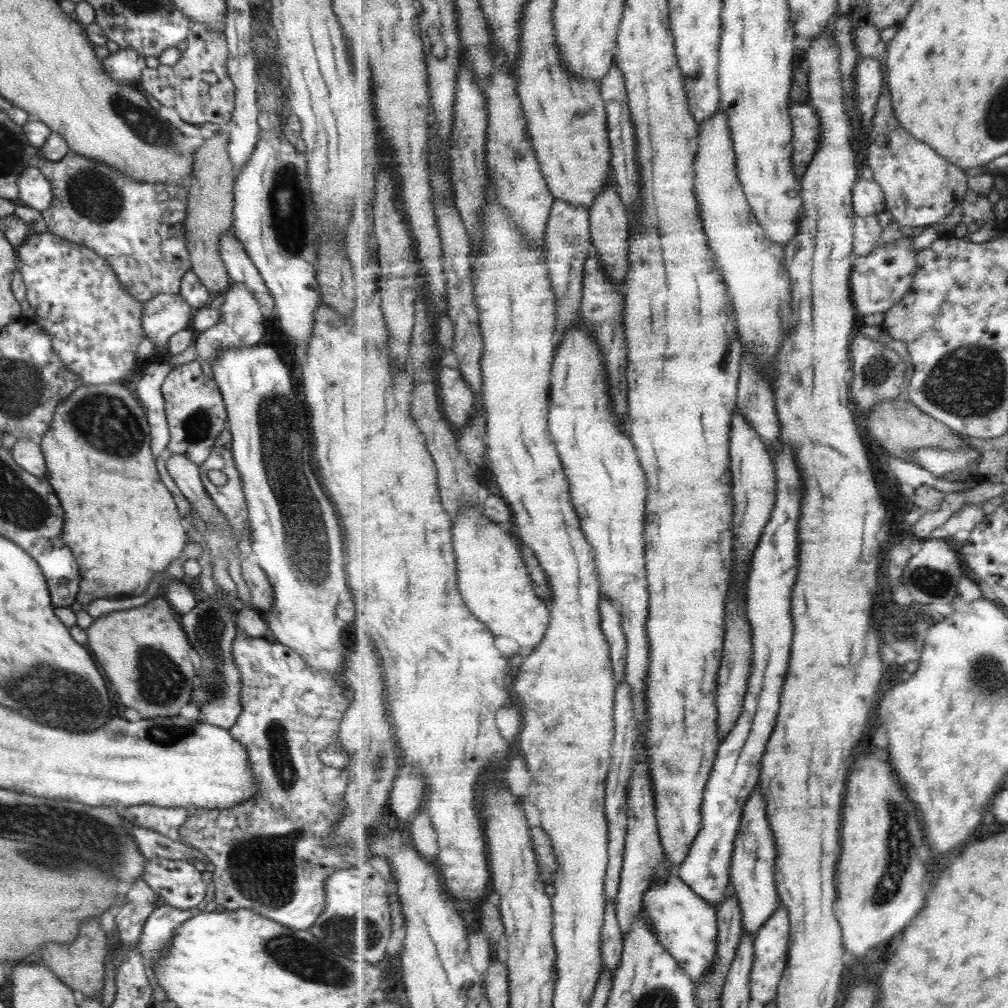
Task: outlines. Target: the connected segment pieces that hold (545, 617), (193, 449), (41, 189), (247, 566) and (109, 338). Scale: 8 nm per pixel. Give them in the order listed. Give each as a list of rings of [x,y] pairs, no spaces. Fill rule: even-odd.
[[[481,504],[477,508],[465,508],[461,517],[454,519],[454,549],[458,557],[458,583],[463,600],[471,612],[478,616],[497,638],[511,637],[522,648],[534,649],[545,638],[550,627],[550,606],[535,592],[534,580],[518,547],[519,540],[516,534],[512,529],[503,530],[489,516],[485,516],[480,507]]]
[[[191,361],[172,368],[162,382],[161,394],[170,434],[164,454],[184,456],[198,466],[209,454],[219,432],[227,429],[226,410],[218,386],[213,379],[203,376],[198,362]]]
[[[33,163],[19,175],[17,186],[18,198],[25,206],[43,212],[51,204],[50,184]]]
[[[252,557],[241,560],[240,567],[243,582],[250,592],[251,606],[260,615],[268,612],[274,603],[274,596],[267,575],[252,561]]]
[[[49,232],[30,233],[23,245],[15,249],[16,270],[23,281],[25,299],[35,312],[35,321],[50,336],[51,350],[67,372],[77,375],[83,384],[123,383],[137,366],[135,351],[143,338],[141,309],[143,304],[121,289],[121,282],[104,259],[79,244],[63,240]]]

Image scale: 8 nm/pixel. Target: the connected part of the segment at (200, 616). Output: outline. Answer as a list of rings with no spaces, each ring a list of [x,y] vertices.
[[[216,584],[214,587],[215,599],[210,598],[209,593],[200,593],[196,605],[188,613],[179,615],[178,619],[196,662],[197,678],[201,682],[201,687],[205,687],[212,696],[205,704],[197,707],[197,720],[201,724],[211,724],[229,731],[241,713],[238,699],[239,672],[231,658],[232,642],[237,630],[233,619],[234,610],[228,604],[229,600],[224,599],[226,592]]]

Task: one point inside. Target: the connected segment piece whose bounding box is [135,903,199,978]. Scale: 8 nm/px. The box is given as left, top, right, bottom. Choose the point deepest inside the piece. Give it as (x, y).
(157, 929)

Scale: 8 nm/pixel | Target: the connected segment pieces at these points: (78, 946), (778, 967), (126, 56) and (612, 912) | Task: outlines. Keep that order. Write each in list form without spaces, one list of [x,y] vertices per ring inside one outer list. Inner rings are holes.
[[[95,918],[81,920],[73,942],[47,942],[39,950],[43,964],[53,972],[57,980],[72,991],[81,991],[85,997],[99,997],[99,991],[103,988],[103,965],[109,960],[109,954],[110,951],[105,950],[105,932],[99,930]]]
[[[785,908],[777,909],[763,928],[756,934],[754,940],[755,962],[751,975],[751,998],[767,1006],[778,995],[778,986],[783,976],[783,971],[789,962],[790,950],[790,912]]]
[[[119,48],[100,60],[103,72],[115,82],[136,86],[142,70],[146,67],[144,57],[127,48]]]
[[[608,898],[606,902],[606,922],[602,930],[602,957],[605,969],[609,969],[613,974],[622,961],[624,938],[625,934],[621,930],[616,915],[616,906]]]

